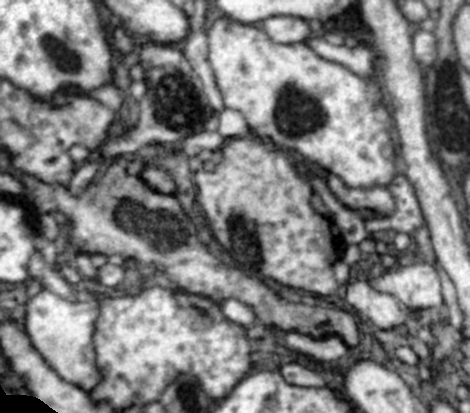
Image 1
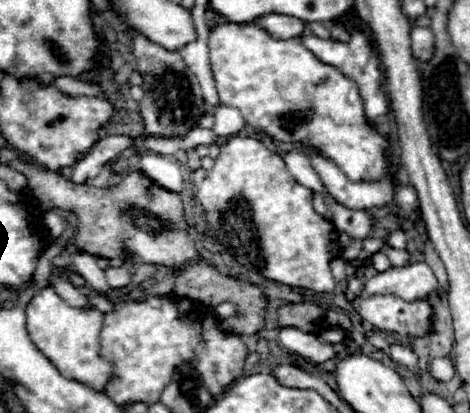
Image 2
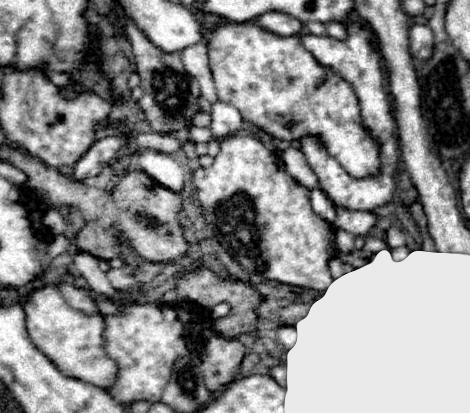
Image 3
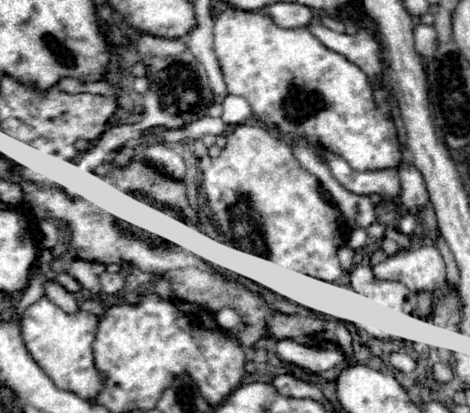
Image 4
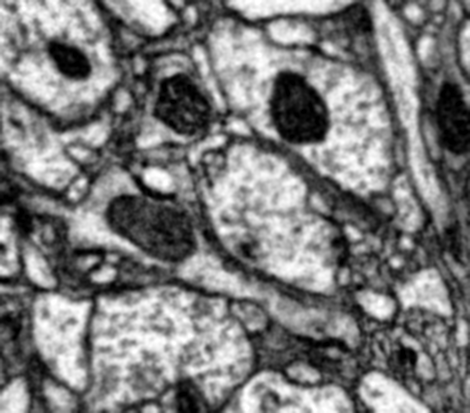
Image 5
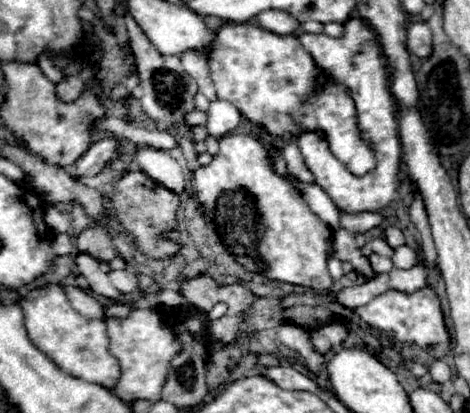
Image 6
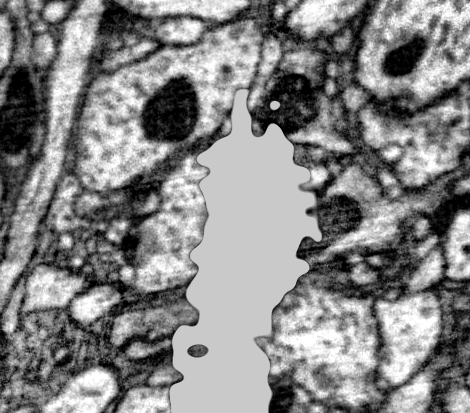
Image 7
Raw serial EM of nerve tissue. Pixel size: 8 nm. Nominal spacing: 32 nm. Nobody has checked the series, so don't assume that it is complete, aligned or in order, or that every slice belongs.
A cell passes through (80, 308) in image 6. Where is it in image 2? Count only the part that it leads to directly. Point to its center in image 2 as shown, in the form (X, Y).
(66, 290)

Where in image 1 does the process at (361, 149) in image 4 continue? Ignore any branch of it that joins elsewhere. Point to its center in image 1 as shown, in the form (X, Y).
(286, 93)

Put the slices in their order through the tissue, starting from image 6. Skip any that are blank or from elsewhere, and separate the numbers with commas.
6, 3, 2, 4, 1, 7, 5

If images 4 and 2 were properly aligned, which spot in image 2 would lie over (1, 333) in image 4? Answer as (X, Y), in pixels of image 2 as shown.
(5, 324)

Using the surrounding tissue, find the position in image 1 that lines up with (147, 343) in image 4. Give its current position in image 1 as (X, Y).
(150, 337)

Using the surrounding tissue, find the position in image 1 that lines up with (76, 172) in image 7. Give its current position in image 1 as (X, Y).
(393, 172)

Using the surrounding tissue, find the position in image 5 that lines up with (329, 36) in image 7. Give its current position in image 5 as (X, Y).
(140, 36)

